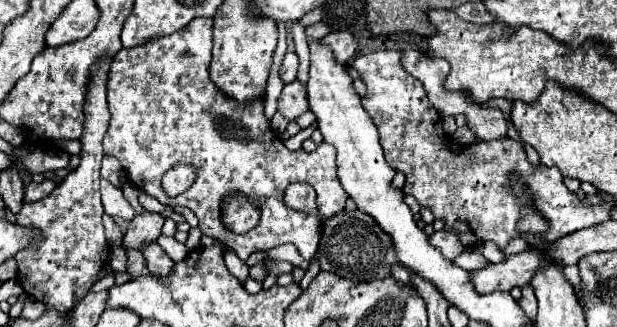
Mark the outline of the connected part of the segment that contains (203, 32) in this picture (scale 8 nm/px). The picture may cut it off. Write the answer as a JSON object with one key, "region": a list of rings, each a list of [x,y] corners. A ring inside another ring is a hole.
{"region":[[[198,18],[192,20],[182,32],[174,32],[170,36],[160,36],[156,40],[148,40],[146,44],[140,44],[138,48],[122,48],[116,58],[110,64],[108,72],[108,110],[112,114],[108,132],[102,140],[104,154],[118,158],[124,172],[128,174],[128,180],[134,182],[140,190],[144,190],[148,196],[154,196],[166,206],[186,206],[190,208],[198,220],[200,230],[206,236],[212,236],[232,248],[236,256],[246,262],[250,254],[254,252],[268,252],[282,244],[294,244],[304,260],[312,260],[322,220],[328,216],[334,216],[344,210],[346,192],[342,192],[342,184],[338,184],[338,166],[336,166],[336,152],[334,146],[322,142],[314,152],[290,152],[280,136],[270,130],[270,122],[264,116],[264,102],[256,100],[250,106],[240,106],[222,92],[214,88],[208,76],[210,68],[210,54],[212,50],[212,18]],[[174,164],[190,164],[196,168],[196,180],[194,184],[180,196],[168,196],[162,188],[162,176],[174,166]],[[292,182],[306,182],[312,184],[312,188],[318,194],[318,208],[320,216],[308,216],[304,212],[296,212],[288,208],[282,200],[284,188]],[[228,194],[244,194],[252,204],[260,210],[260,222],[244,234],[232,234],[230,228],[222,220],[222,202]]]}

